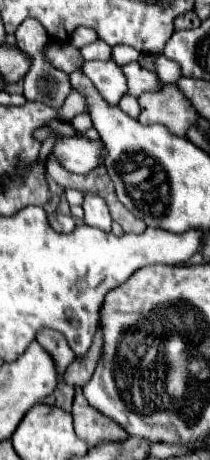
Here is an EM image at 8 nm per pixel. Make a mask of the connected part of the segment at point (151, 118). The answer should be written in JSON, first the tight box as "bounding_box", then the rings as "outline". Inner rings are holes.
{"bounding_box":[140,84,194,136],"outline":[[[164,84],[162,92],[148,92],[140,96],[140,122],[162,124],[174,136],[184,136],[190,126],[190,108],[194,108],[174,84]]]}

